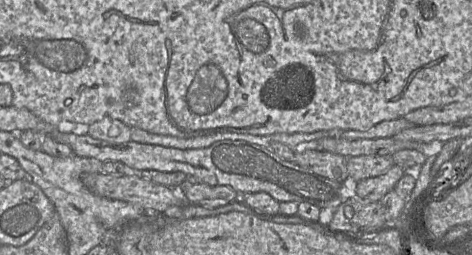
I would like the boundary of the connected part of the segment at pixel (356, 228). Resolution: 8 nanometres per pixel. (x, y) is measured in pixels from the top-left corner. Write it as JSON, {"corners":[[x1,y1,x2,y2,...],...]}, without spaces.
{"corners":[[358,196,343,201,335,210,328,228,345,235,361,235,381,230,386,218,380,201,367,201]]}

